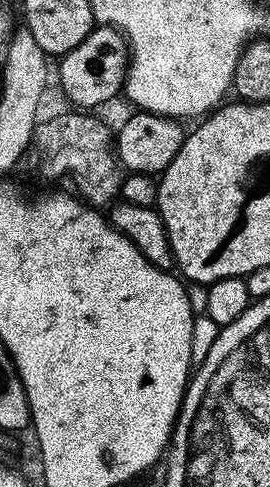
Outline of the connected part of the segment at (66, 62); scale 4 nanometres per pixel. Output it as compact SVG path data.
M97 25L70 52L60 59L60 90L73 102L73 107L84 112L95 111L95 106L104 106L116 93L126 86L130 65L130 47L123 34L114 26Z

